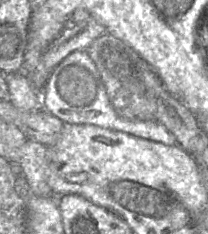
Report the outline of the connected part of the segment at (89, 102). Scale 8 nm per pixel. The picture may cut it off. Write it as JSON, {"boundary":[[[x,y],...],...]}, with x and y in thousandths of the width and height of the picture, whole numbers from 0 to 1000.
{"boundary":[[[413,214],[341,222],[255,295],[212,363],[197,444],[216,470],[303,521],[447,530],[798,620],[856,620],[846,585],[755,513],[625,513],[563,487],[486,321]]]}

